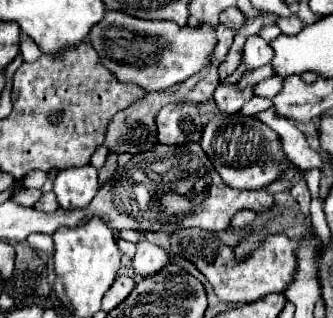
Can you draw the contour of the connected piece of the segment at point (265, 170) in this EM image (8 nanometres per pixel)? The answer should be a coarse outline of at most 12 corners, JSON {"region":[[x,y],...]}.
{"region":[[242,113],[214,117],[202,149],[232,189],[282,173],[278,135]]}

